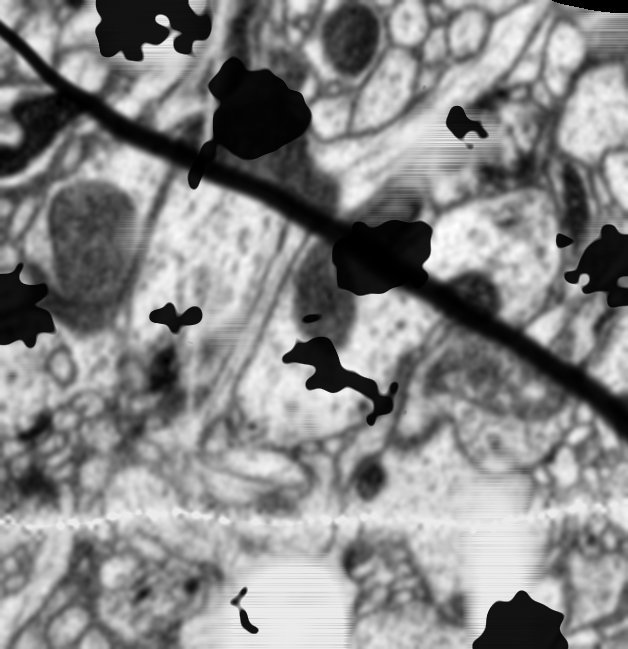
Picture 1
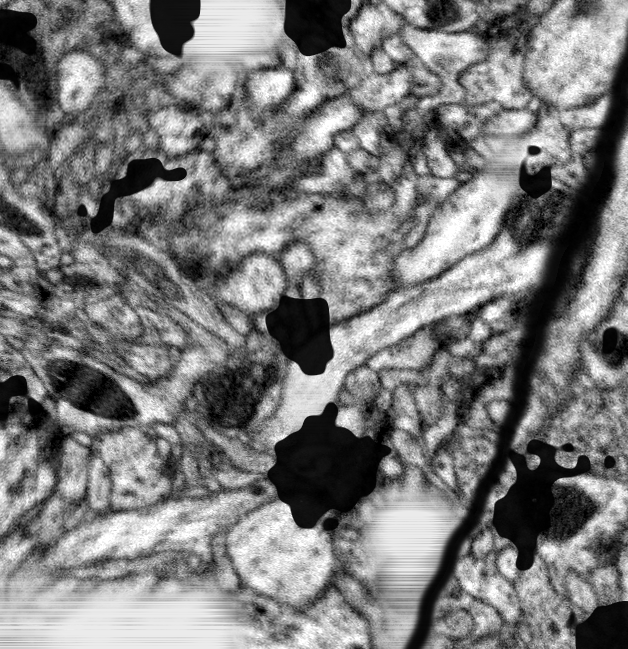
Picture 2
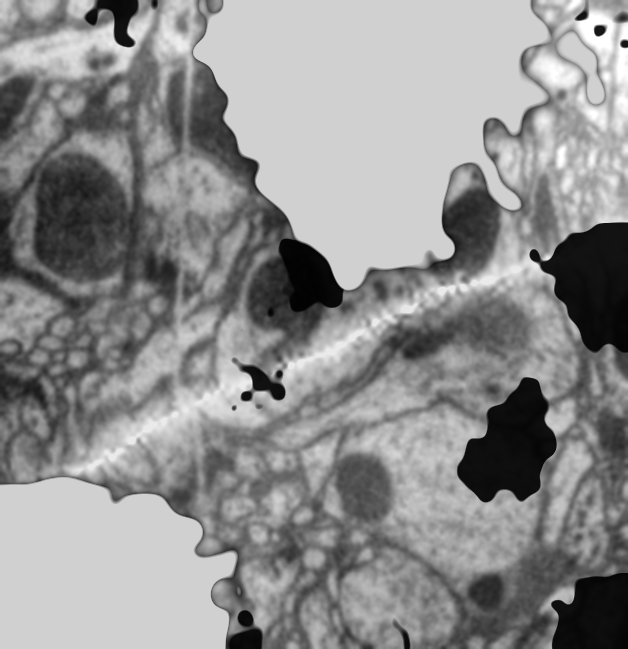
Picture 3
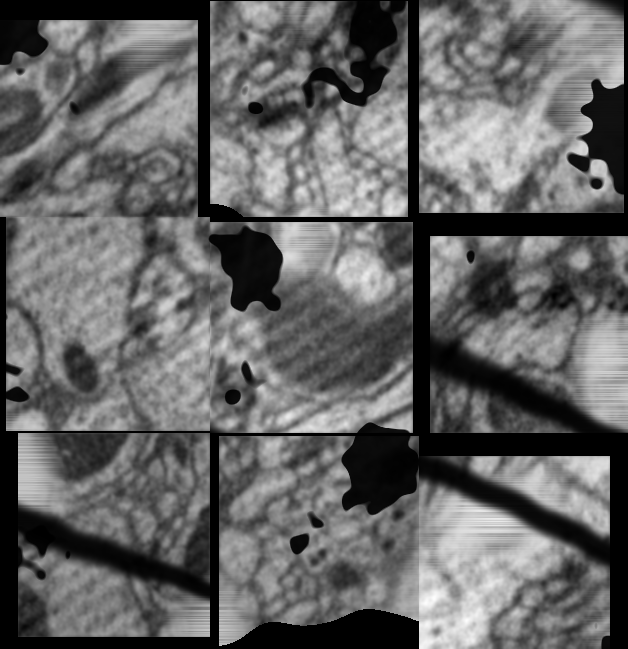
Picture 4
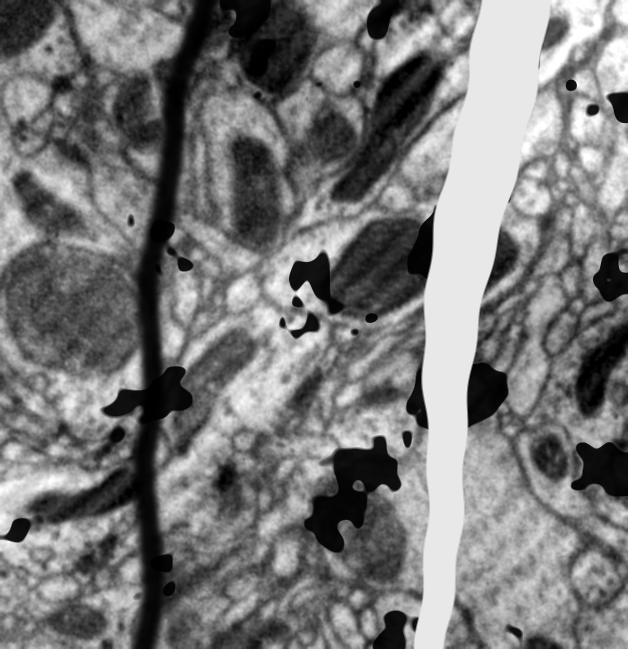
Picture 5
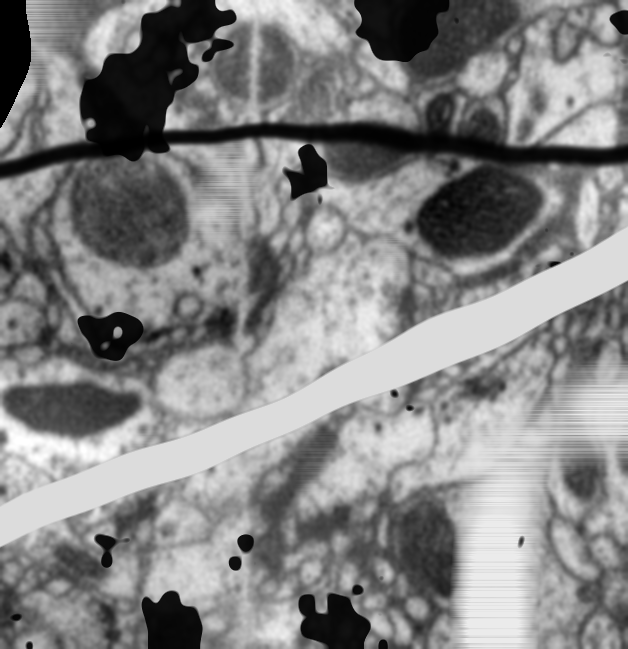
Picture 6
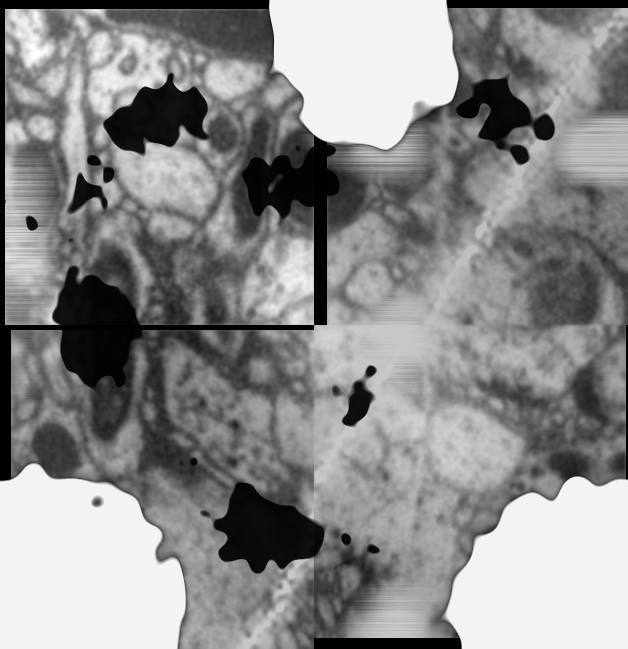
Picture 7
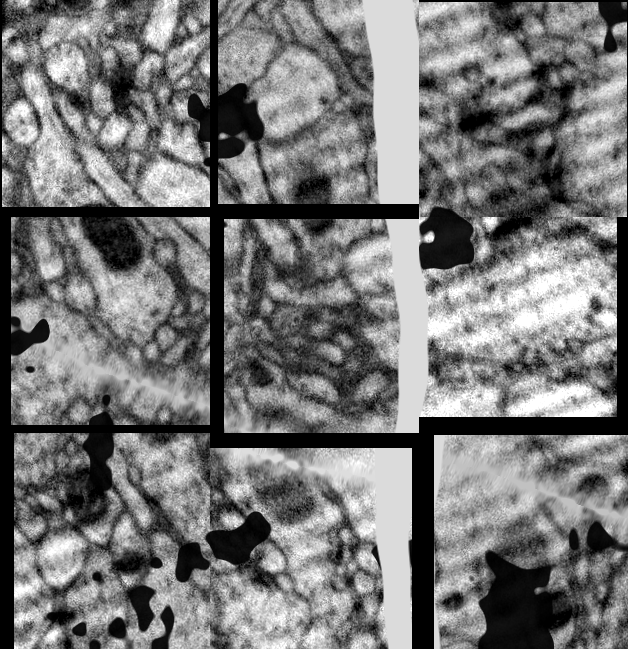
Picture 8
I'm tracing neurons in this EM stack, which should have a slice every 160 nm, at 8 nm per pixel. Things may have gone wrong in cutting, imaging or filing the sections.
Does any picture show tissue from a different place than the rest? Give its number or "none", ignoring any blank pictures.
2

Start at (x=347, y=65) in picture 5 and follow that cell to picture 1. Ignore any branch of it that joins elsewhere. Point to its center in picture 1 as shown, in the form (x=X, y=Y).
(x=467, y=34)

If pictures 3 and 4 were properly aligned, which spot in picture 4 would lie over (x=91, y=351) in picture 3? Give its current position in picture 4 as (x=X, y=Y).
(x=541, y=51)

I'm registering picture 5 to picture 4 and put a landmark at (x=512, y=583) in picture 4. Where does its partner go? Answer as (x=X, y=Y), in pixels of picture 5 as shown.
(x=232, y=433)

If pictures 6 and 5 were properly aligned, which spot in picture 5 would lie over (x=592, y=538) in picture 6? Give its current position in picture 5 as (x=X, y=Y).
(x=569, y=501)

